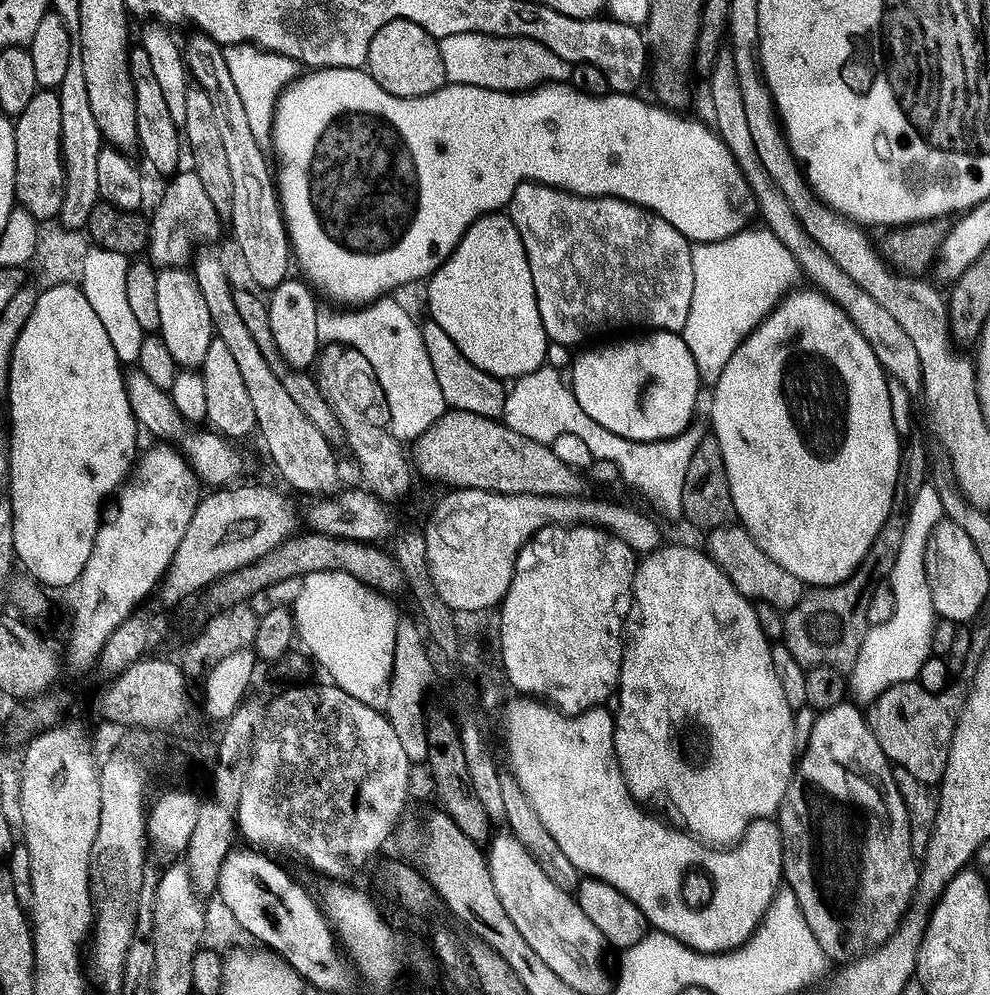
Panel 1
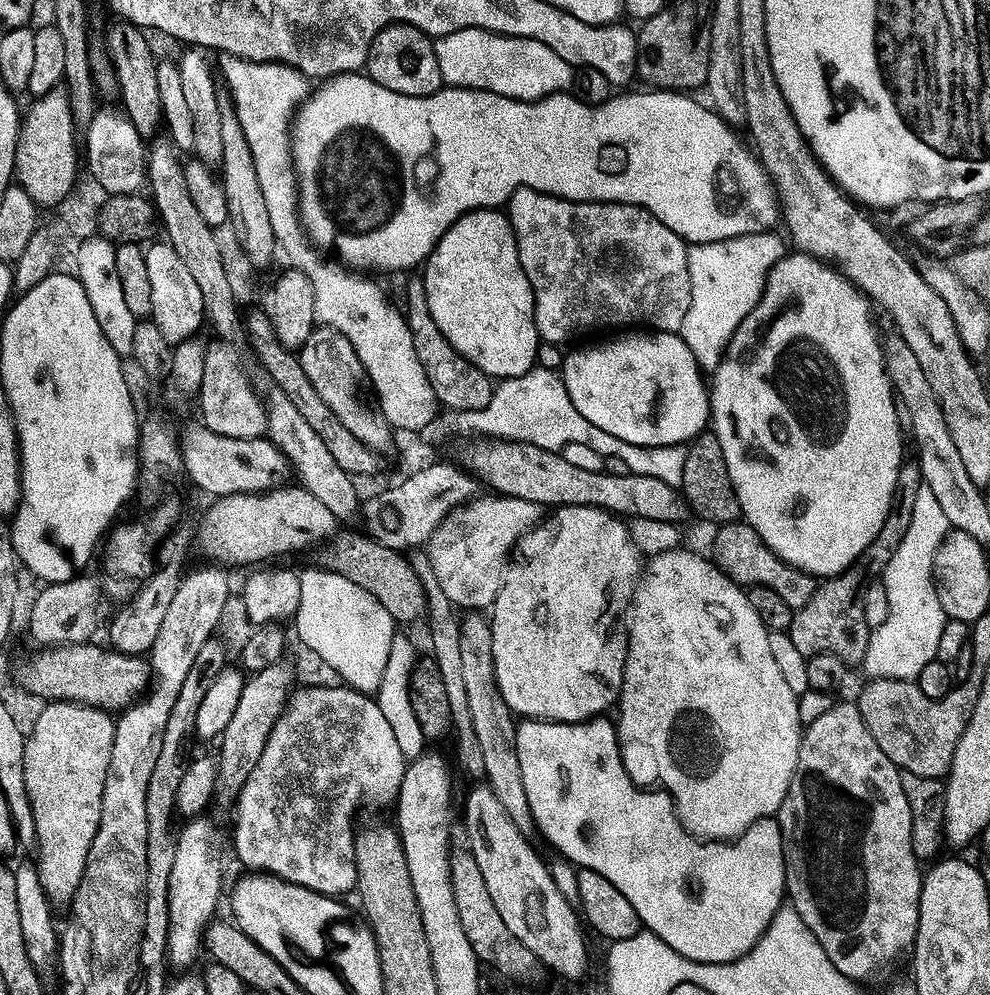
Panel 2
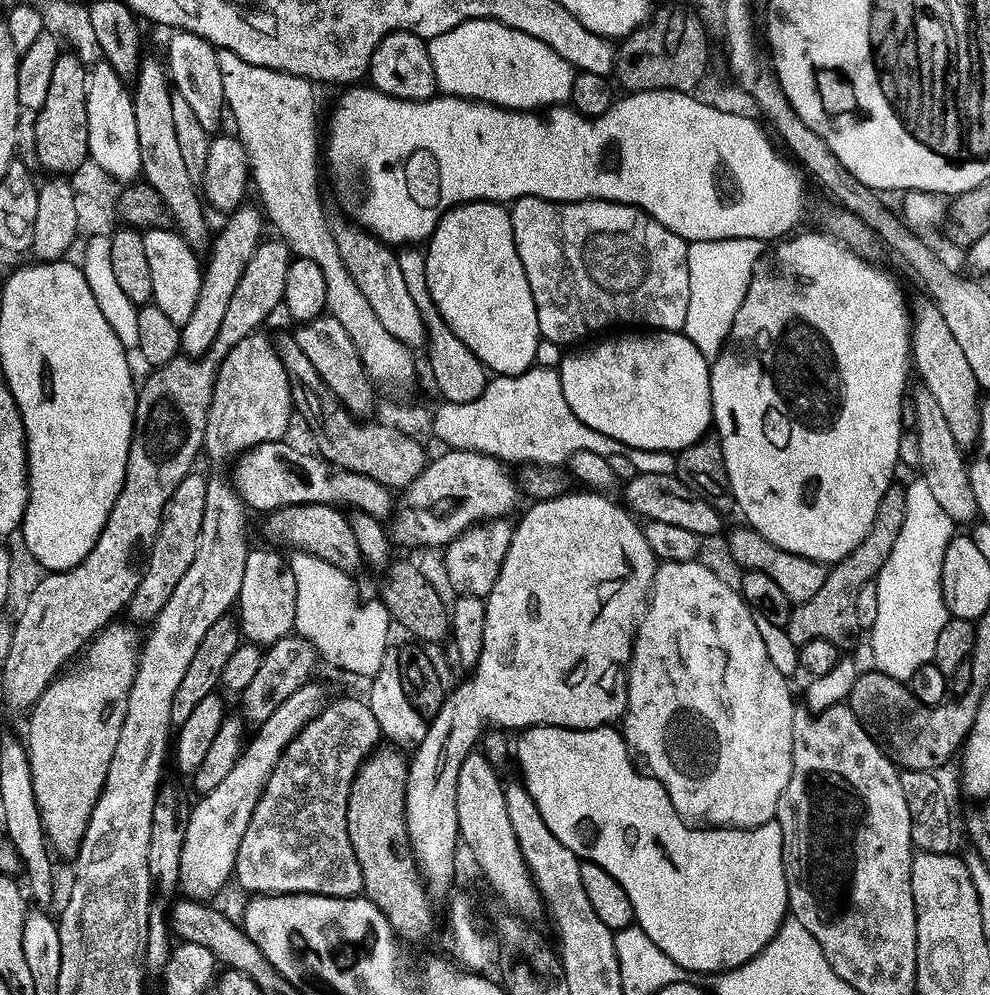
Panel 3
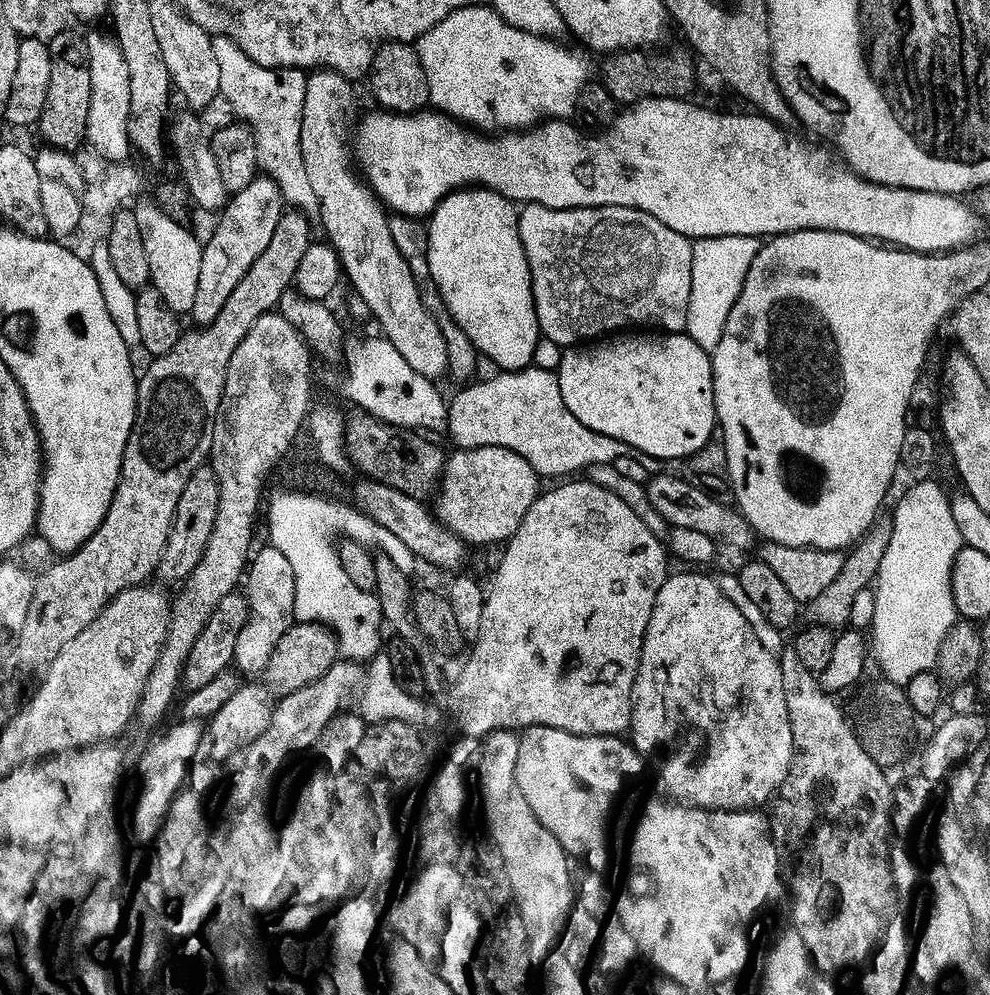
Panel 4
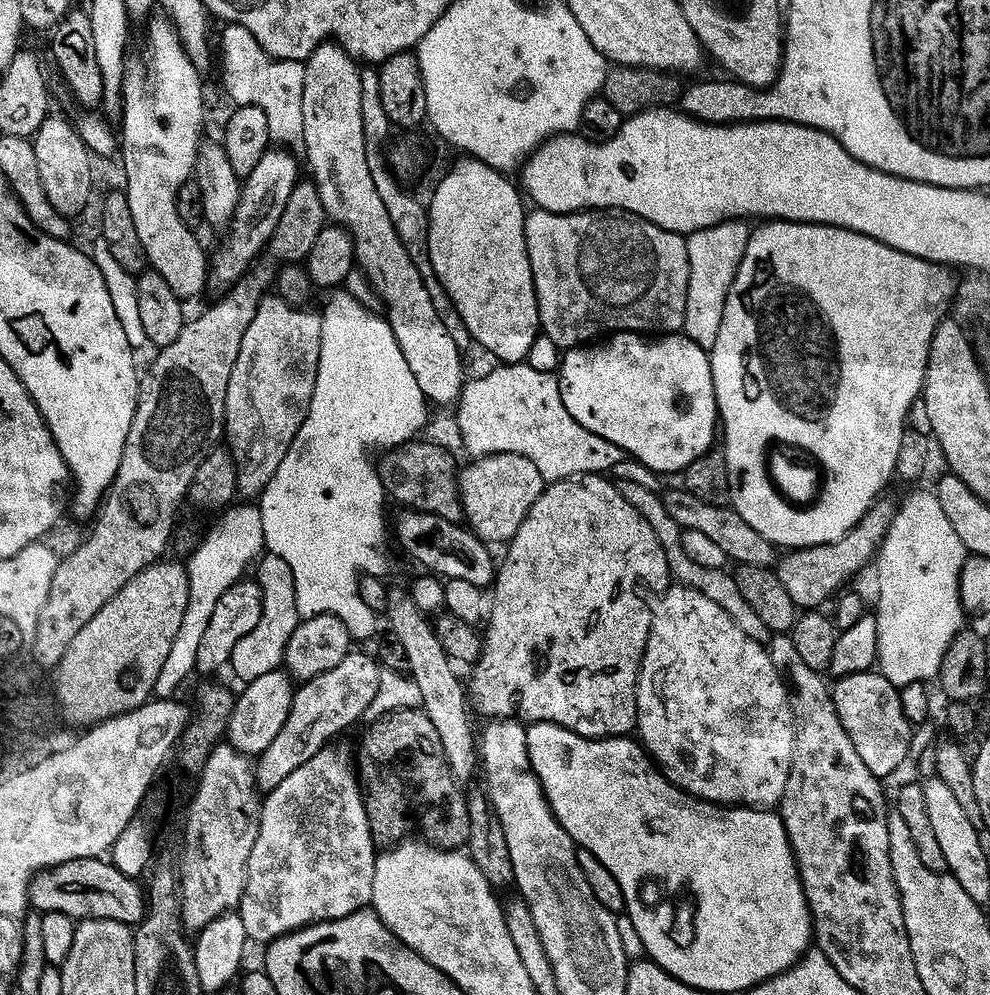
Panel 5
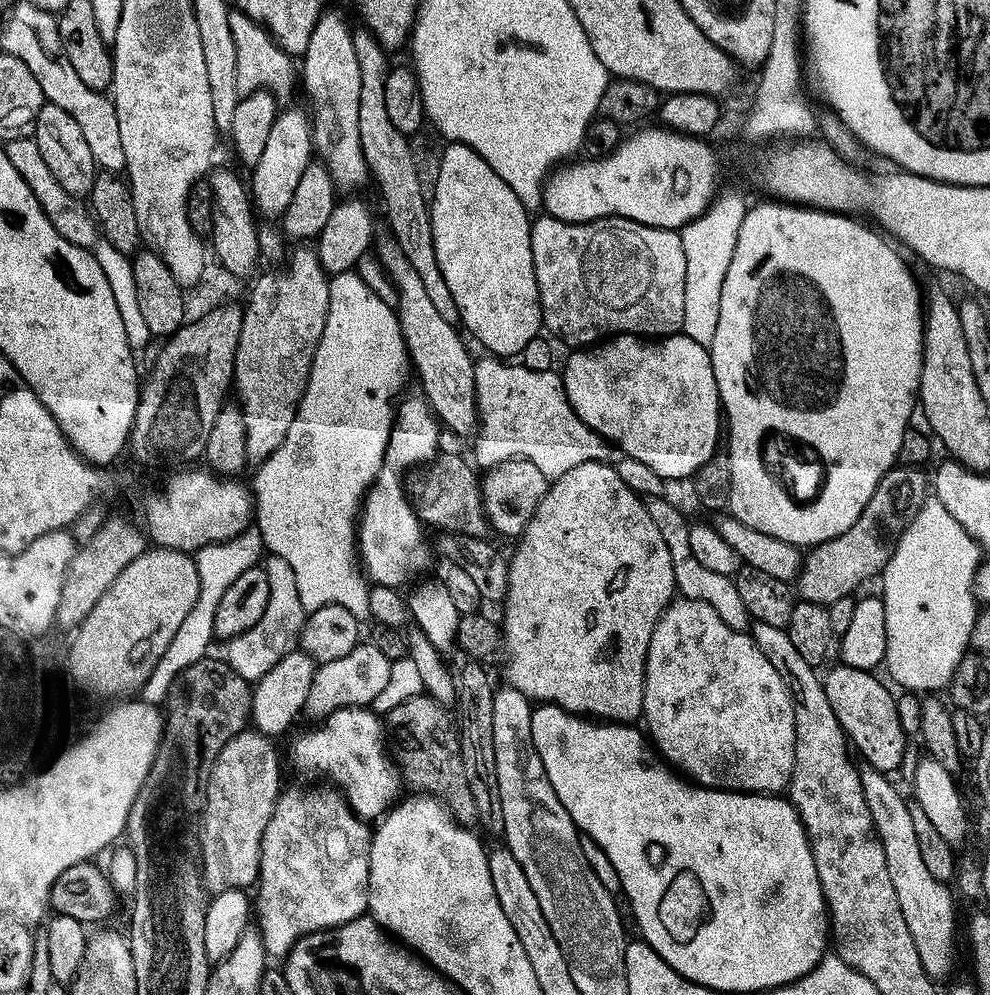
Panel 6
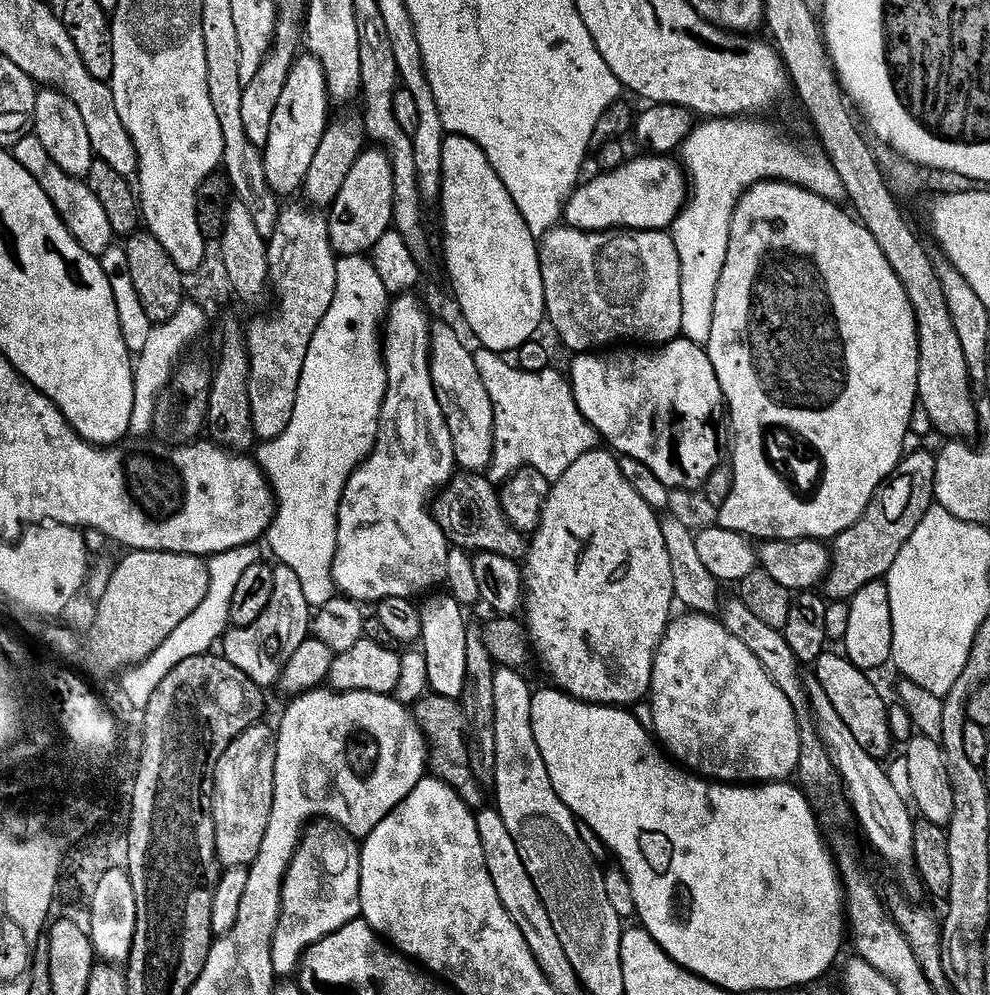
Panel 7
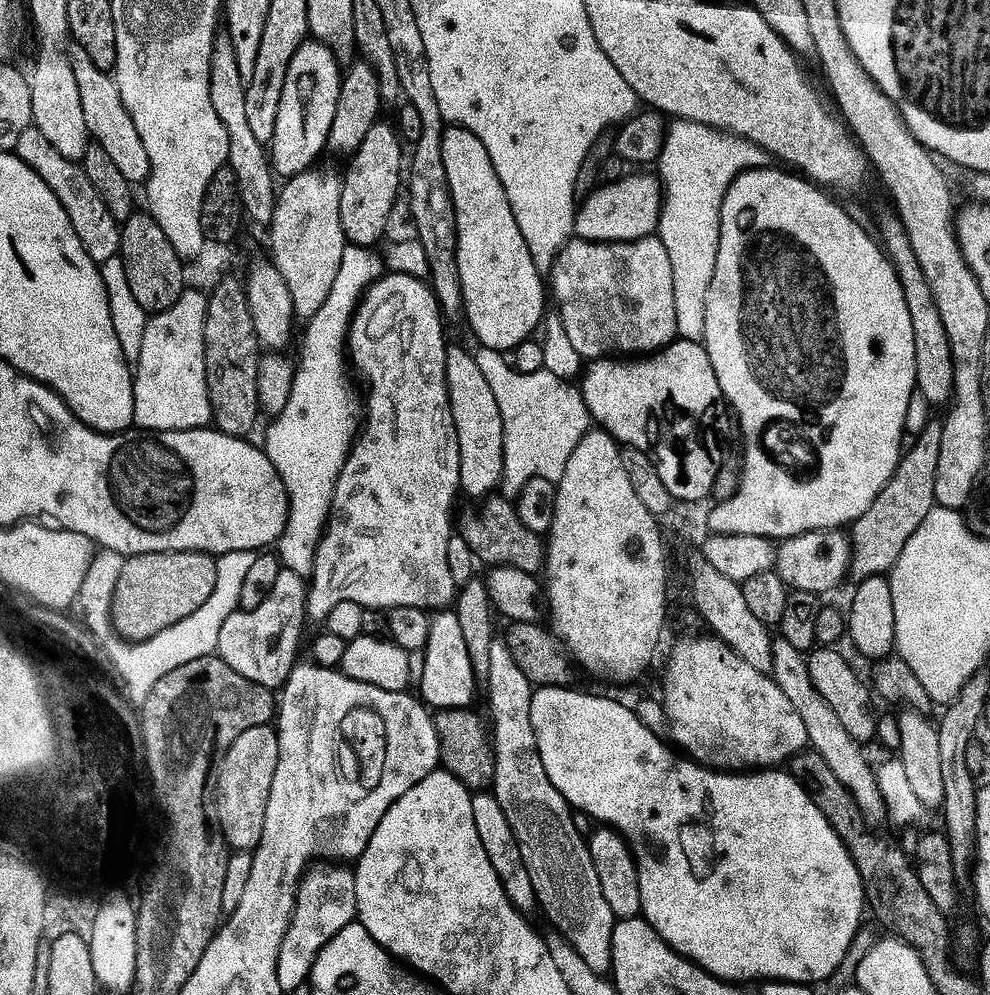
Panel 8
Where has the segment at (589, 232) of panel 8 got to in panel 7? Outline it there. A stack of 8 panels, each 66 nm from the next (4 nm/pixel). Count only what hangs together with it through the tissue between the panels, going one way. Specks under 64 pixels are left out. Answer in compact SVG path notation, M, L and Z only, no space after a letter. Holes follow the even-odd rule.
M637 155L633 160L625 159L612 172L597 171L588 181L577 183L564 202L563 223L583 232L603 228L667 229L684 206L686 173L671 155Z

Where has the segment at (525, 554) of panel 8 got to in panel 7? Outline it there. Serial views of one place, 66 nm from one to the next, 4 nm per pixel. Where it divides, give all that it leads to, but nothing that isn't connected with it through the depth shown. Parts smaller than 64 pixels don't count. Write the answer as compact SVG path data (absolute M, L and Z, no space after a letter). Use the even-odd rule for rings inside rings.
M457 471L447 484L436 493L431 505L432 516L444 531L449 545L469 553L493 552L517 562L523 561L528 550L525 533L520 532L506 518L500 505L497 485L487 475L477 471Z

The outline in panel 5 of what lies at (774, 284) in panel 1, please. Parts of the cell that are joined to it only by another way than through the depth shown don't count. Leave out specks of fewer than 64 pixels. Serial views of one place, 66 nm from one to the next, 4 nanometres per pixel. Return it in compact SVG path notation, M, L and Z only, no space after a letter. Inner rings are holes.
M743 219L726 220L691 233L688 241L688 289L686 290L686 314L683 335L689 336L698 346L710 350L714 338L718 338L718 326L722 326L722 310L726 294L734 282L734 274L744 257L750 231Z

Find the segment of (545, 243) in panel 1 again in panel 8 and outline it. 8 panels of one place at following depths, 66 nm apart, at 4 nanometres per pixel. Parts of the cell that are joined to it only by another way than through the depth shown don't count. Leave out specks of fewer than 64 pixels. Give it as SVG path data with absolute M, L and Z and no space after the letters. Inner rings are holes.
M659 235L637 240L569 239L552 263L550 279L550 296L556 299L555 311L562 318L574 350L578 350L585 361L612 358L617 354L651 354L677 339L674 270L670 270L670 254L666 254Z

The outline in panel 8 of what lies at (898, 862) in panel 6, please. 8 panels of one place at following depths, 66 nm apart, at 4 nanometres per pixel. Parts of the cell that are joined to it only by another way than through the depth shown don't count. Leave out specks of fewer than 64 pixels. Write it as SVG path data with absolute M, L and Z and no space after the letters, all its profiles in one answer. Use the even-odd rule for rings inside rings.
M779 638L773 639L770 675L782 690L782 694L786 694L786 698L790 698L794 710L798 710L798 724L802 732L804 728L809 742L812 743L809 744L811 751L822 754L822 758L826 758L826 764L830 766L830 770L834 770L834 774L838 774L838 780L850 790L852 796L855 796L856 805L873 825L886 820L884 796L878 790L876 769L871 763L868 765L862 744L846 732L841 719L830 708L830 703L826 702L822 698L822 694L815 689L808 669L808 656L799 652L794 646L790 646L790 642Z

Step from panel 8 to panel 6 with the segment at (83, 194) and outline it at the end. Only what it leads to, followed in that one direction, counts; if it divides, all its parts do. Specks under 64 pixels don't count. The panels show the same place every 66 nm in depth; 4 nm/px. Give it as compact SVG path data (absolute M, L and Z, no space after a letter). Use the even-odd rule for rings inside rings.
M35 139L10 140L3 147L6 150L6 158L10 158L10 162L14 165L14 170L18 170L26 186L34 190L34 198L38 198L38 206L42 206L46 218L50 218L54 230L58 230L58 234L62 234L62 238L66 238L66 242L74 246L89 250L95 249L102 236L95 215L81 197L72 196L66 190L62 190L58 178L54 178L54 174L46 166L42 154L38 151Z

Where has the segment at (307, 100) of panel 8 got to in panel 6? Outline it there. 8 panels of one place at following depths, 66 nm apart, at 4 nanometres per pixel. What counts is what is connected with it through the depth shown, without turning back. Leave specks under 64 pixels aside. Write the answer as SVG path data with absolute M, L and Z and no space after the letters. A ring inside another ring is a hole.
M292 108L289 112L281 111L270 130L270 138L262 149L262 158L258 158L258 162L251 169L250 195L259 215L261 212L264 218L283 217L290 206L290 198L294 198L294 190L302 178L302 170L306 170L313 156L312 121L309 113L300 108Z

